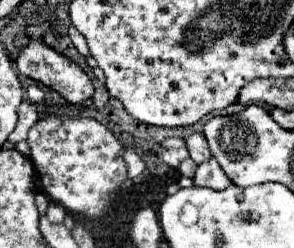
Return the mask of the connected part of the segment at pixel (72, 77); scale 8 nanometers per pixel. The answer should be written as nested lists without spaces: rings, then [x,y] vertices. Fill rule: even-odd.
[[[38,40],[30,42],[20,52],[20,56],[16,60],[16,66],[24,76],[52,88],[54,92],[58,92],[62,98],[66,98],[72,104],[80,104],[80,102],[88,100],[88,98],[92,98],[92,94],[94,94],[94,86],[92,86],[92,80],[88,78],[88,74],[78,64],[74,64],[72,60],[66,60],[62,54],[48,48],[44,42],[38,42]]]

